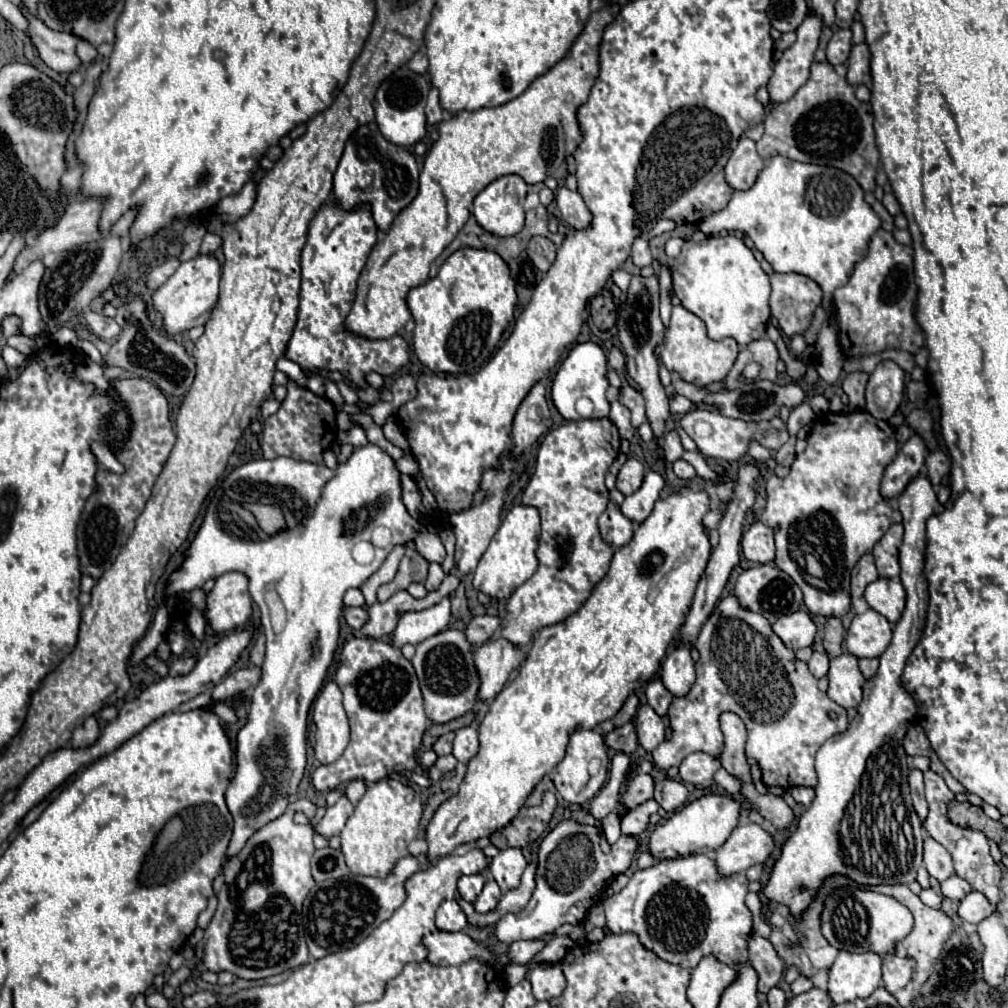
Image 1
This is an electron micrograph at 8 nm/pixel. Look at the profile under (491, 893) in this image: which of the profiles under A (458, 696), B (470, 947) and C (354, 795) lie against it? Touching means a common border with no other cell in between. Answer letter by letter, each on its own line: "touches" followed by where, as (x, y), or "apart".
A: apart
B: apart
C: apart

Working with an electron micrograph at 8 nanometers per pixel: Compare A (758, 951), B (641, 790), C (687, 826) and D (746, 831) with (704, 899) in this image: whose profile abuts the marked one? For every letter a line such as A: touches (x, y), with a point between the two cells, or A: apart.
A: touches (747, 947)
B: apart
C: touches (685, 855)
D: touches (724, 875)

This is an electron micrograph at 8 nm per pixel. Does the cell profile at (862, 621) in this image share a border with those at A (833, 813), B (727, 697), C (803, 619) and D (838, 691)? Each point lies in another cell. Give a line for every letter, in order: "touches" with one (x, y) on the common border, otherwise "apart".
A: touches (889, 642)
B: apart
C: apart
D: touches (851, 654)

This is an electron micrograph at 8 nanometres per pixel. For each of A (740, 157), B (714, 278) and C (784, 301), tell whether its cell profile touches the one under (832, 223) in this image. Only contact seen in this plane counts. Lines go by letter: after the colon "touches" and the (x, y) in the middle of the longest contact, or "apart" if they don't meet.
A: touches (754, 181)
B: touches (709, 234)
C: touches (807, 277)

